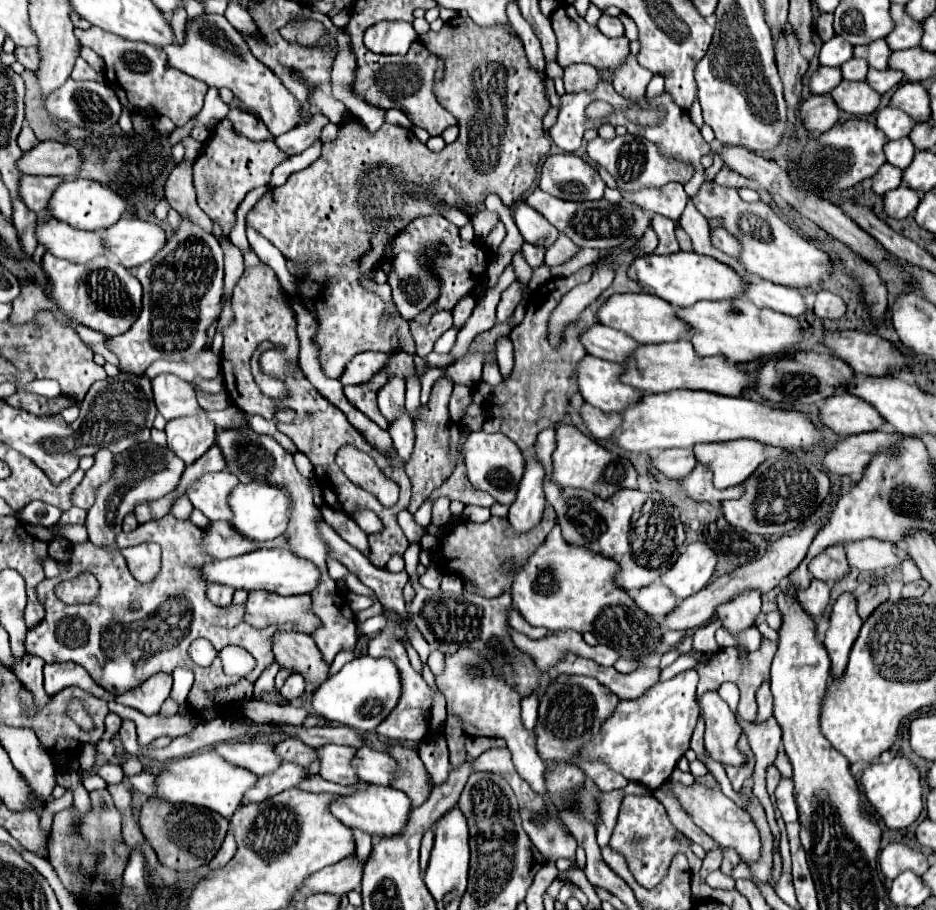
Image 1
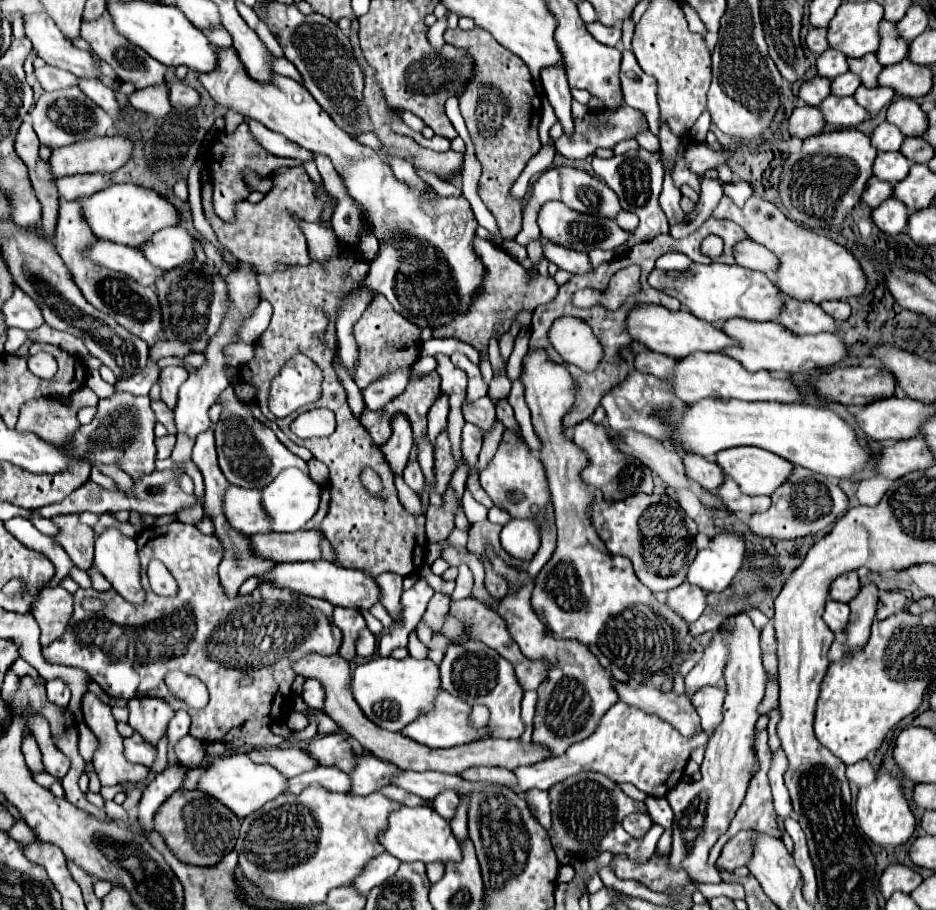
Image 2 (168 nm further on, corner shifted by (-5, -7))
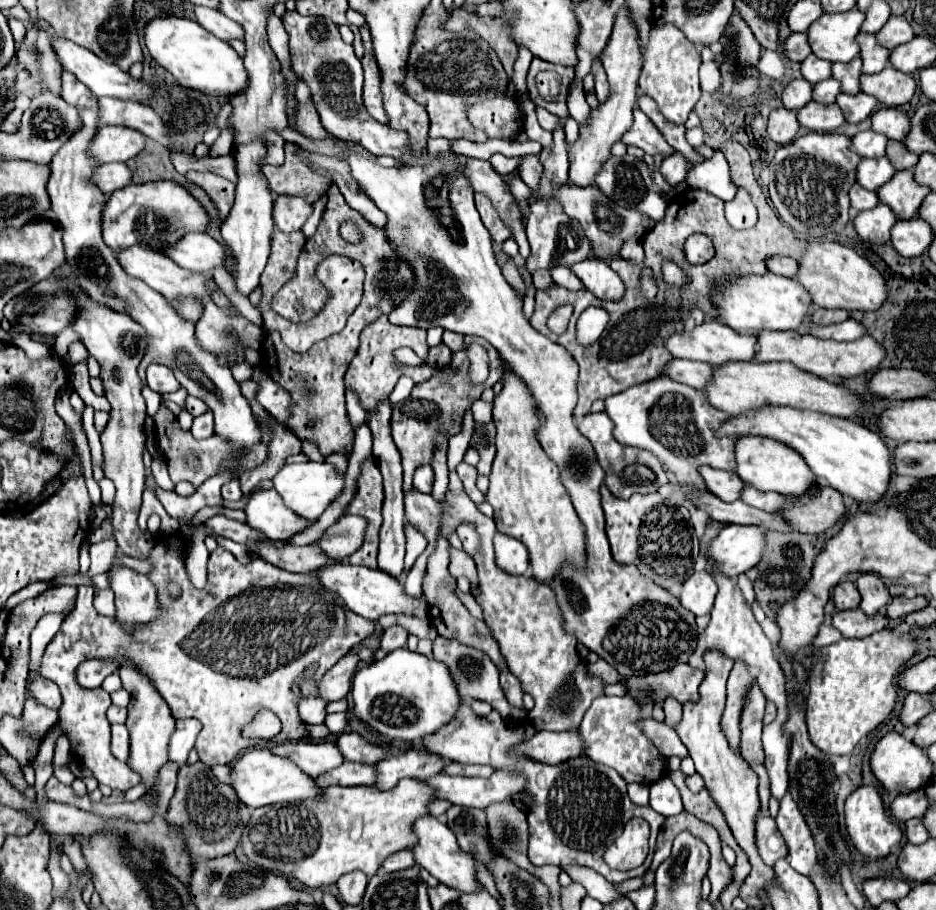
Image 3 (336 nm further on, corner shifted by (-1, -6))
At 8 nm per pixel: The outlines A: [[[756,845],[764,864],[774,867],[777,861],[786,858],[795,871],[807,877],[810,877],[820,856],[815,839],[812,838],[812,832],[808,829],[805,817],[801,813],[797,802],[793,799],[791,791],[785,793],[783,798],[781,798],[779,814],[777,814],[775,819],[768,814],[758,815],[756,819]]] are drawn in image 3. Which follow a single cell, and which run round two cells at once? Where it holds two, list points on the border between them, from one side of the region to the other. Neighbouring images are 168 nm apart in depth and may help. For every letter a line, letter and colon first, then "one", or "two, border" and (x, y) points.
A: two, border (774, 819), (778, 831), (786, 843), (786, 858)

